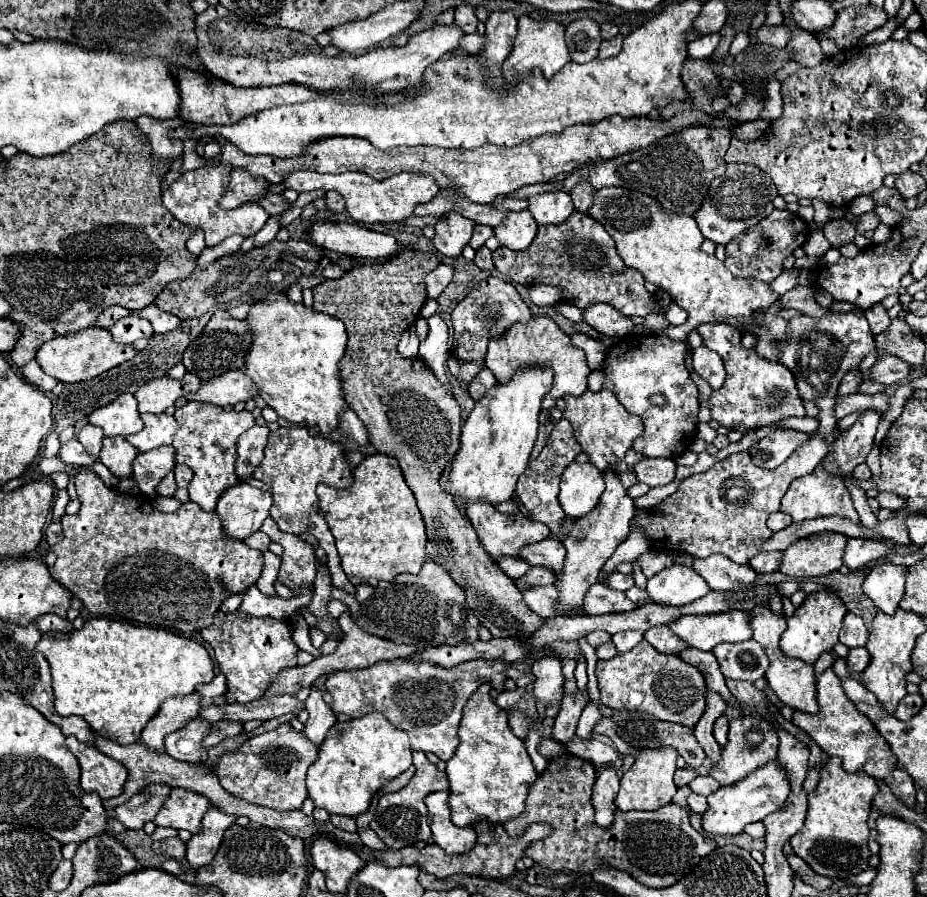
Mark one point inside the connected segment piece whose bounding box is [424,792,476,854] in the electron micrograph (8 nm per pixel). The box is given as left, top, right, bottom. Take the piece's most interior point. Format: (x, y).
(454, 840)

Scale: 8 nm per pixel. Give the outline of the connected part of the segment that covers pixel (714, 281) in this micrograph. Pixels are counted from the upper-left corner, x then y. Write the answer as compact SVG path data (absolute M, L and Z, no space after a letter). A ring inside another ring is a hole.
M602 188L596 194L594 206L588 214L614 238L618 256L628 268L638 270L644 280L668 292L672 300L688 312L688 320L682 326L670 326L662 334L684 342L688 332L698 324L734 318L758 338L754 348L758 356L766 358L768 362L780 362L780 348L788 340L788 322L778 316L782 310L778 304L780 294L776 294L770 284L756 278L734 278L722 260L718 260L714 254L706 254L700 248L704 236L692 216L666 212L654 198L626 188ZM756 312L762 312L762 316L756 318Z

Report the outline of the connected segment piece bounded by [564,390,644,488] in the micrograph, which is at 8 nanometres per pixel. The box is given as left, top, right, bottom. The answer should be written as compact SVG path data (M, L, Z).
M586 390L582 396L574 398L574 396L566 396L566 410L564 410L564 418L570 420L572 428L574 428L574 436L582 446L582 452L588 454L590 462L606 472L612 468L612 472L618 474L618 478L622 480L624 488L630 488L634 484L638 484L638 478L628 470L626 462L624 462L624 454L632 448L634 440L642 434L642 420L638 416L632 416L626 412L626 408L616 400L616 396L610 390L600 390L600 392L590 392Z

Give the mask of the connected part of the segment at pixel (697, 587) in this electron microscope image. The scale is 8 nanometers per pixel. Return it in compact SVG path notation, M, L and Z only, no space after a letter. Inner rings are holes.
M674 564L648 580L648 596L656 604L684 606L710 592L708 584L688 566Z

